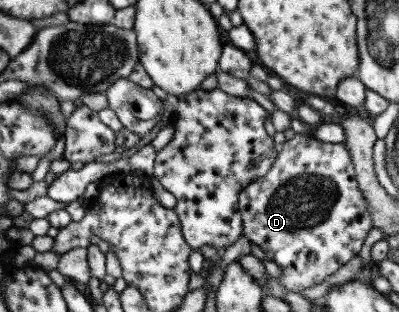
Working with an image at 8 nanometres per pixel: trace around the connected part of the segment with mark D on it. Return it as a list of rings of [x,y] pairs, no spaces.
[[[295,134],[293,139],[285,140],[281,145],[281,152],[277,154],[271,169],[263,177],[252,181],[243,191],[240,191],[238,208],[243,220],[243,236],[247,237],[251,243],[257,244],[269,260],[274,261],[281,267],[283,278],[278,279],[281,285],[285,286],[288,291],[301,292],[307,287],[313,287],[313,285],[325,281],[325,277],[329,277],[337,269],[341,269],[343,264],[359,254],[366,239],[365,237],[367,237],[369,230],[374,227],[374,223],[368,210],[368,201],[364,198],[357,181],[354,163],[344,143],[327,143],[309,135]]]

